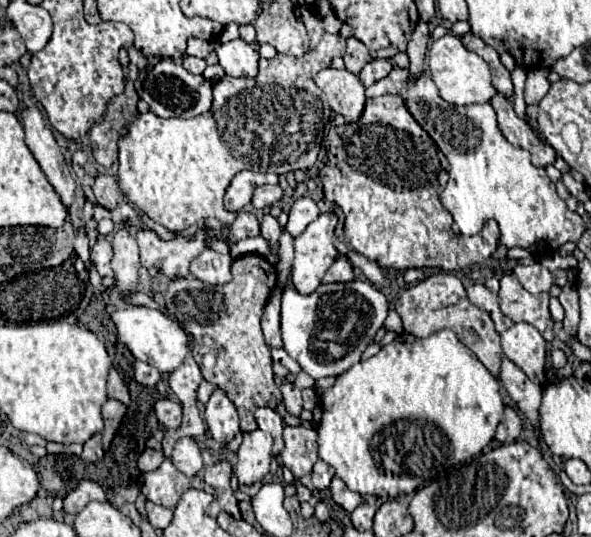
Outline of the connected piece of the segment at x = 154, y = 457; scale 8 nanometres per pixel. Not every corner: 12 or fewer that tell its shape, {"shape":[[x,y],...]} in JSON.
{"shape":[[146,449],[138,459],[142,473],[164,461],[162,451]]}

